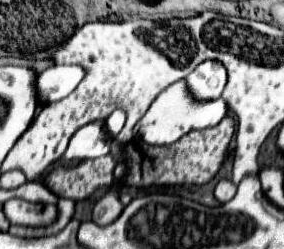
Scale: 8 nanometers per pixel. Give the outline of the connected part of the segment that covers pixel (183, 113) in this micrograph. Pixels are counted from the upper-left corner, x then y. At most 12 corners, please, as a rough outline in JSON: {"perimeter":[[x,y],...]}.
{"perimeter":[[187,81],[163,89],[133,129],[167,145],[209,127],[223,99],[199,101]]}

